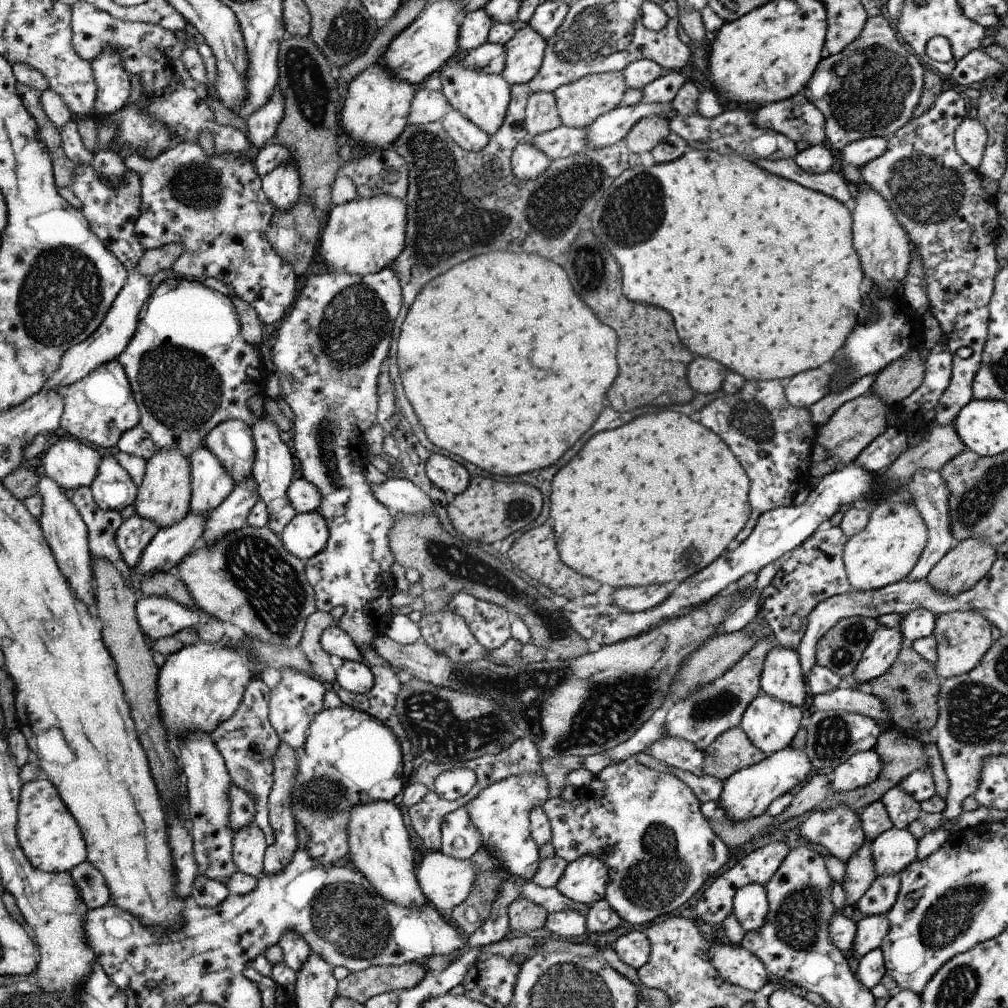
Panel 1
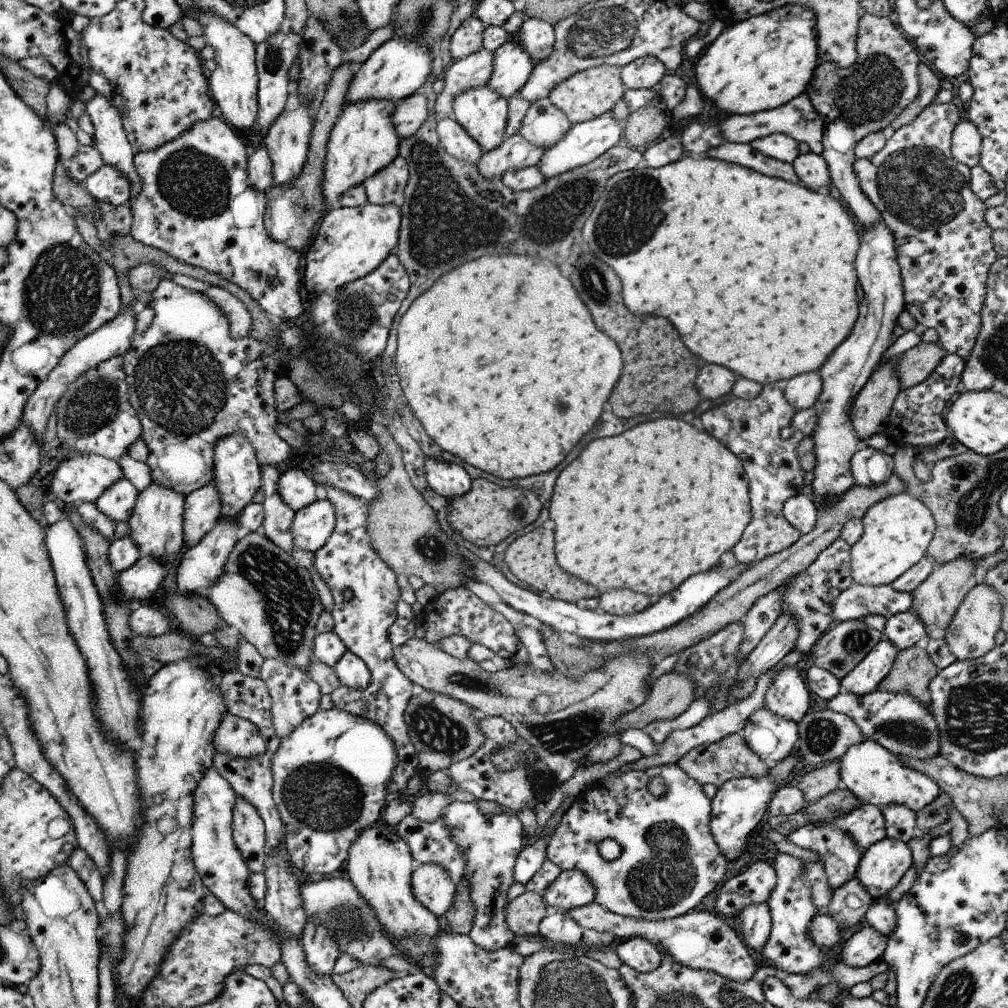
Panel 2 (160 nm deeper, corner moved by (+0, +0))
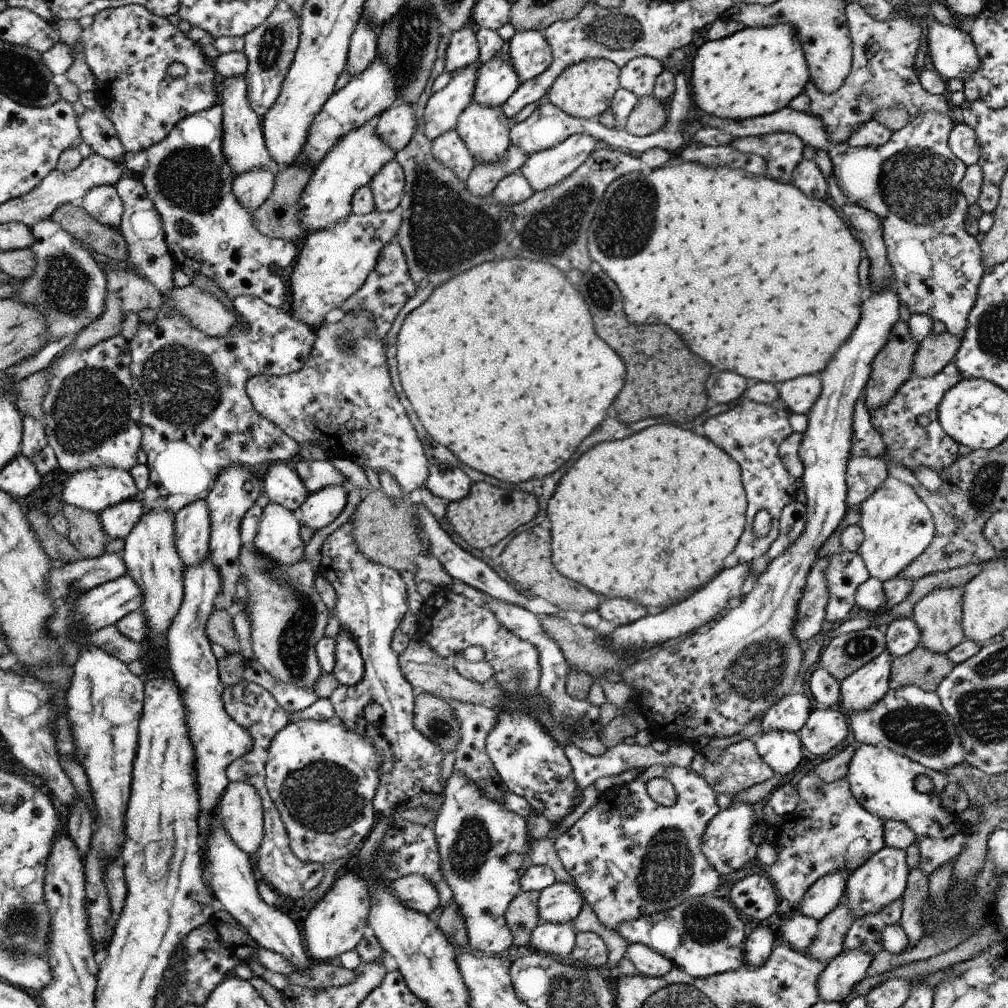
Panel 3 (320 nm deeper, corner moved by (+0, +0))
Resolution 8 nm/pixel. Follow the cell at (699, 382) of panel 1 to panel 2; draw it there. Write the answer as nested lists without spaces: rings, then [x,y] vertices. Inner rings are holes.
[[[704,363],[698,373],[697,390],[702,393],[704,399],[722,398],[733,389],[738,376],[729,368]]]

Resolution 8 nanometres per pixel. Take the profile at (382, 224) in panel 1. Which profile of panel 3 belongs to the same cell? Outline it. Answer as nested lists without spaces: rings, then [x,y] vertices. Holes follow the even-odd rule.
[[[374,209],[367,215],[352,212],[345,221],[338,221],[330,229],[306,233],[292,276],[293,299],[289,312],[294,320],[313,329],[324,323],[330,310],[341,308],[341,304],[365,283],[380,262],[382,250],[396,238],[400,228],[400,210],[380,212]]]

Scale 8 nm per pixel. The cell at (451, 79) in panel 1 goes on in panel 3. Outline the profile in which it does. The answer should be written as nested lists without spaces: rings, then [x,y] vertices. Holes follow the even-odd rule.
[[[470,103],[462,112],[455,131],[465,142],[468,152],[473,156],[476,165],[489,165],[507,159],[507,152],[512,140],[508,140],[508,118],[501,108],[487,107],[478,103]]]

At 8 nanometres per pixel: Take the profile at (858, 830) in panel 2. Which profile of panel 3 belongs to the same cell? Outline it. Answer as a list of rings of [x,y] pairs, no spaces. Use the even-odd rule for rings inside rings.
[[[813,770],[800,780],[795,789],[800,797],[796,808],[790,814],[778,816],[772,824],[777,828],[776,844],[773,847],[778,850],[778,860],[764,870],[777,886],[779,896],[798,904],[818,879],[839,871],[846,871],[849,874],[868,863],[872,856],[885,847],[885,837],[884,821],[859,804],[850,792],[849,781],[846,778],[824,783]]]

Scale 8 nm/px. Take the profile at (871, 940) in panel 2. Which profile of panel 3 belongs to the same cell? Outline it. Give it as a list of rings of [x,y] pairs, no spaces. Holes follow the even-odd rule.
[[[858,948],[833,958],[818,980],[819,1000],[845,1004],[852,988],[867,977],[873,958],[874,955]]]

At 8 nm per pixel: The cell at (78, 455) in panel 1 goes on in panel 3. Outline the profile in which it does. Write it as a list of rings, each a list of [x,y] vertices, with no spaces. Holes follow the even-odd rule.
[[[99,466],[70,475],[64,486],[63,500],[69,505],[100,514],[105,508],[136,498],[138,491],[130,472]]]

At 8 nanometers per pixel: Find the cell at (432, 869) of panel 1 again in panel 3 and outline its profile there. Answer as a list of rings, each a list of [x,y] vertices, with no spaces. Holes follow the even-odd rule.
[[[420,875],[396,876],[392,884],[393,892],[410,909],[428,916],[441,906],[440,892],[428,877]]]

